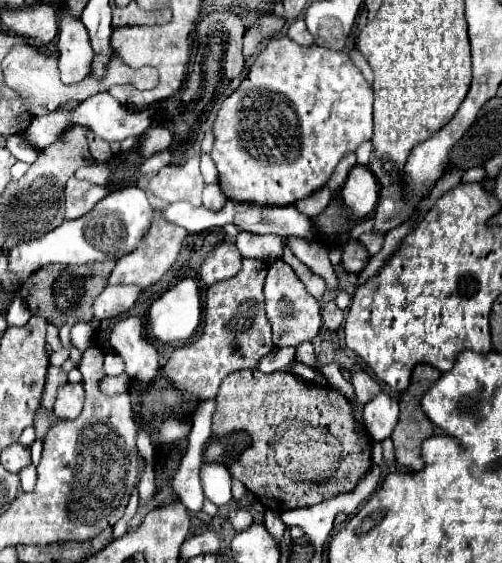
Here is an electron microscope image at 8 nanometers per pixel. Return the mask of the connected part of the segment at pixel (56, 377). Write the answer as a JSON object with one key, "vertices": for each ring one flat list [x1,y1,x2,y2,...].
{"vertices":[[50,365,48,367,48,375,46,375,46,385,44,385,44,395,42,395,42,407,44,409,52,409,54,401,56,401,56,391,68,383,68,377,66,377,66,371,62,367,54,367]]}

